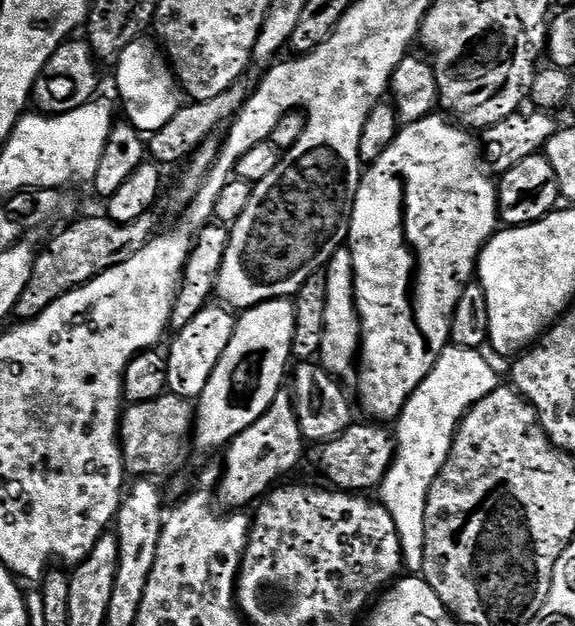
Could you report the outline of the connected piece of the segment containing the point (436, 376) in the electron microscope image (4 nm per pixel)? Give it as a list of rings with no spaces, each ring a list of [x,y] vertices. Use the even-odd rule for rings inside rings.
[[[449,345],[438,357],[434,369],[430,369],[422,385],[414,389],[400,418],[394,423],[396,456],[386,477],[380,482],[378,499],[390,517],[394,517],[404,565],[412,573],[424,570],[426,501],[430,485],[434,485],[438,473],[442,473],[442,465],[446,465],[446,457],[464,414],[498,385],[495,369],[482,356],[480,351]]]

